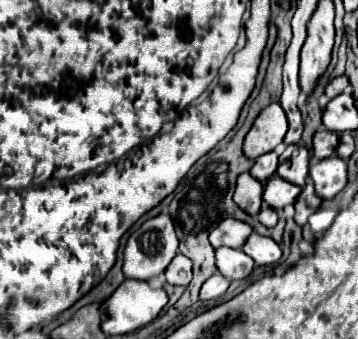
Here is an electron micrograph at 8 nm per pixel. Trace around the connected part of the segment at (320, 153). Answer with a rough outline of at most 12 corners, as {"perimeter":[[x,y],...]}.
{"perimeter":[[319,129],[313,135],[313,157],[327,159],[339,145],[337,133]]}

